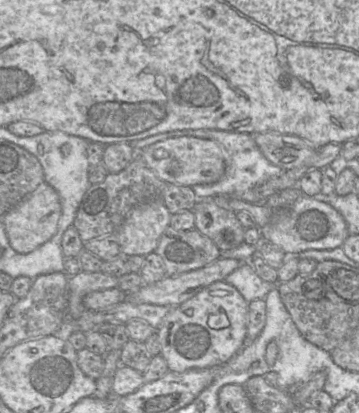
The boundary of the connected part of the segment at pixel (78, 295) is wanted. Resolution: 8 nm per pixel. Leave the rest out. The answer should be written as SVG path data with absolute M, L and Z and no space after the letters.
M84 272L69 278L69 319L78 319L86 310L83 304L83 298L86 294L104 289L111 289L118 287L119 278L108 275L102 272Z

